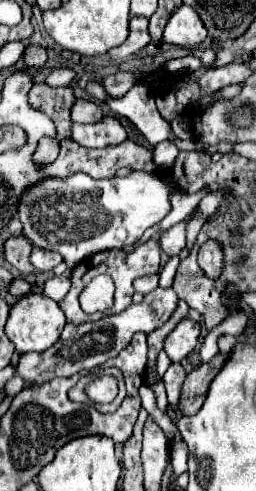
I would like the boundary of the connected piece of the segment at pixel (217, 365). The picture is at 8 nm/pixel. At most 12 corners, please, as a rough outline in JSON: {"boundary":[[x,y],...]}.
{"boundary":[[216,354],[186,376],[178,404],[184,414],[202,408],[228,354]]}

